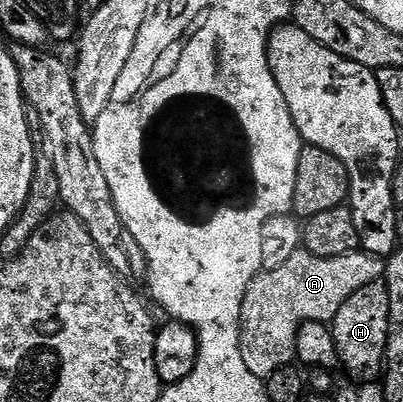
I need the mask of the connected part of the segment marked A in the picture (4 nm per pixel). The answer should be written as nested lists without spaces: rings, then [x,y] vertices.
[[[299,251],[292,259],[280,263],[280,267],[259,273],[244,295],[242,308],[242,354],[248,371],[265,379],[272,371],[291,364],[295,360],[296,335],[302,324],[305,321],[330,323],[360,287],[382,281],[384,270],[385,260],[370,253],[355,251],[336,255],[336,259],[324,259]]]

